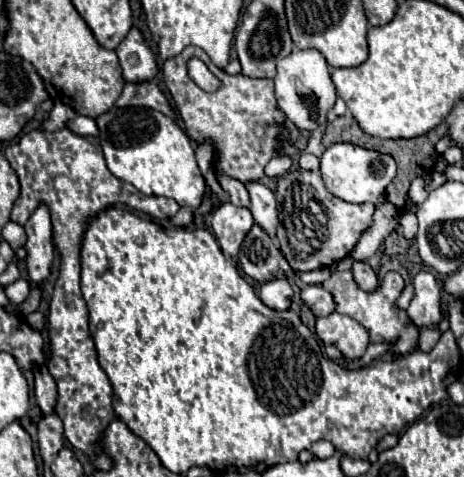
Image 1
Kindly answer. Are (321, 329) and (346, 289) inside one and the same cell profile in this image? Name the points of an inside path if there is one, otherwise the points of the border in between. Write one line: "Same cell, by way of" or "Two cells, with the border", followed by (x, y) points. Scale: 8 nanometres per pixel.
Two cells, with the border (335, 311), (339, 312), (339, 314), (350, 316), (351, 318), (357, 320), (359, 324), (362, 324), (369, 333), (370, 343)

